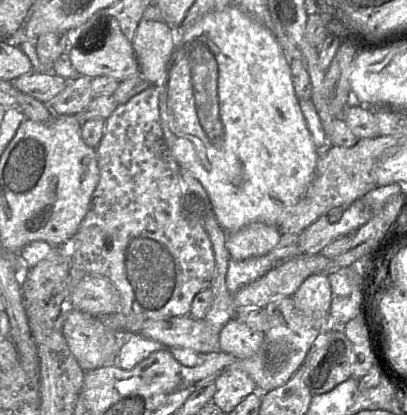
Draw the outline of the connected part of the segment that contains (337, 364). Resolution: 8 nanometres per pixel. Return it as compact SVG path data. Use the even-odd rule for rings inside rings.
M324 329L313 342L302 366L306 366L304 379L313 395L324 394L352 377L353 346L340 330Z

